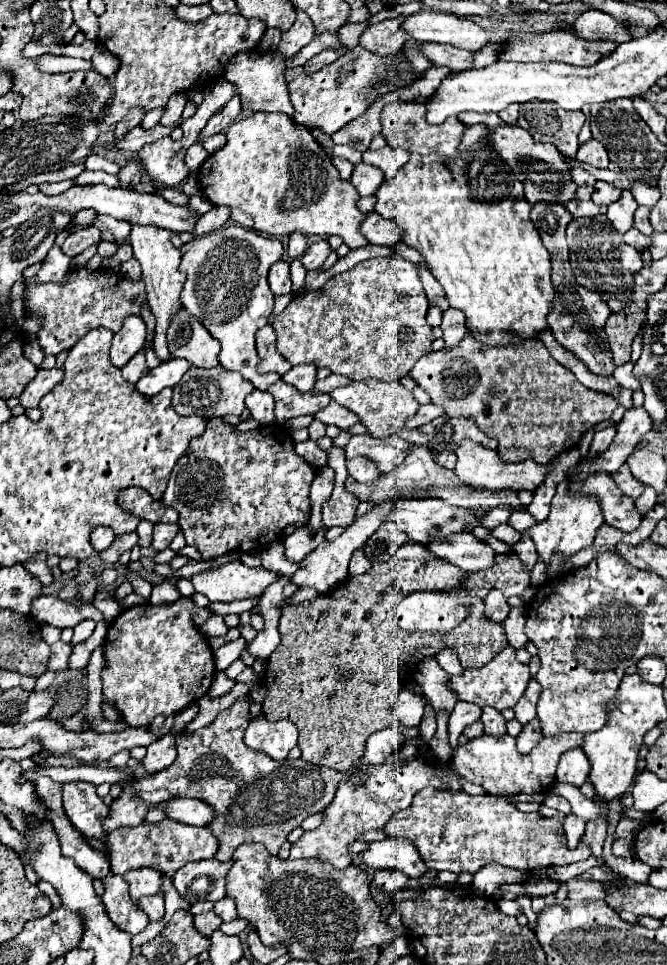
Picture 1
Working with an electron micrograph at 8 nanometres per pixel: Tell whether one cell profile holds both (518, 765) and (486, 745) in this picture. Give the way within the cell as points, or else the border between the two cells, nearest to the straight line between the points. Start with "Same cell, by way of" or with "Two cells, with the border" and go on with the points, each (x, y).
Same cell, by way of (504, 748)

